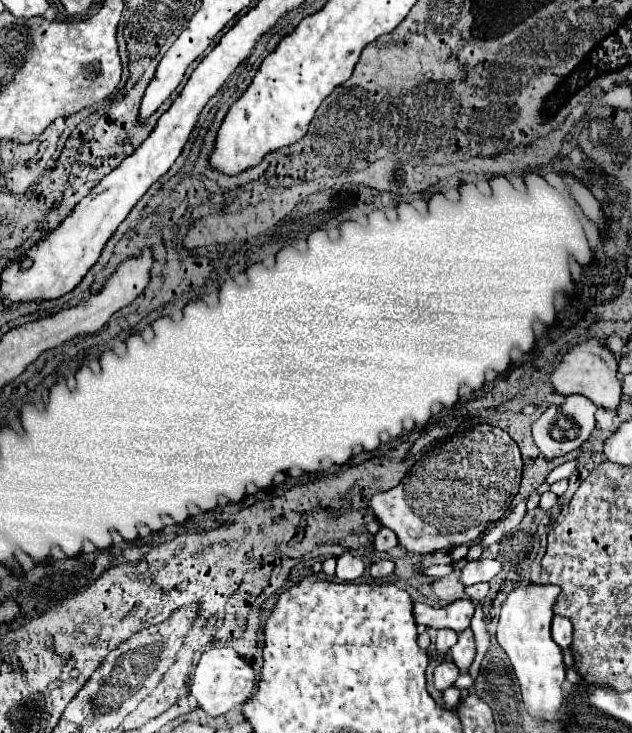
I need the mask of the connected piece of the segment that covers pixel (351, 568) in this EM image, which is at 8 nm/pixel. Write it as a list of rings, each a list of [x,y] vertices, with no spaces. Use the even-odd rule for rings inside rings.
[[[347,551],[337,559],[337,573],[335,575],[341,581],[355,581],[355,579],[359,579],[363,575],[363,569],[365,569],[365,565],[363,565],[361,557]]]

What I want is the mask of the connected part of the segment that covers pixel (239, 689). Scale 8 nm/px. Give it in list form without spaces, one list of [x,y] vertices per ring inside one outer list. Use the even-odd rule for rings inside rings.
[[[211,647],[199,659],[189,693],[197,699],[199,707],[205,709],[205,713],[217,717],[227,713],[235,705],[245,703],[251,697],[255,685],[257,685],[257,671],[253,669],[249,659],[245,659],[231,647]]]

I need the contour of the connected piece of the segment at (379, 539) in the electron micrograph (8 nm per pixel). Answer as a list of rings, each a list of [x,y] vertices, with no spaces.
[[[381,527],[381,531],[375,535],[375,549],[377,551],[389,551],[395,549],[399,545],[397,535],[393,531],[389,531],[387,527]]]

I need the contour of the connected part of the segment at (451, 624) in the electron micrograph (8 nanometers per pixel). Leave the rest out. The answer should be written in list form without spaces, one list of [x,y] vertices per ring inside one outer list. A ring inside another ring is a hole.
[[[459,599],[445,607],[431,607],[425,603],[415,603],[415,621],[427,625],[429,629],[441,631],[441,629],[453,629],[463,631],[469,627],[473,617],[475,605],[471,599]]]

